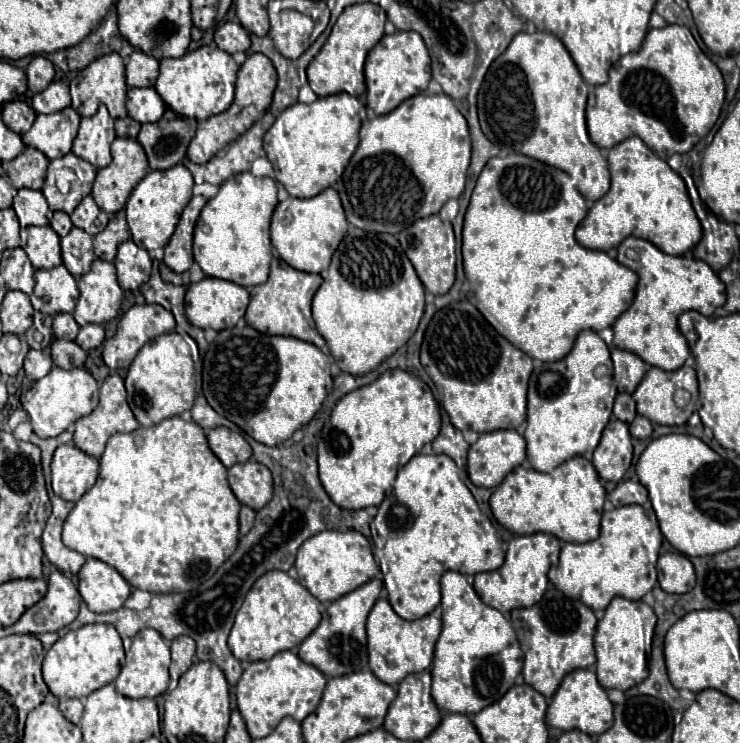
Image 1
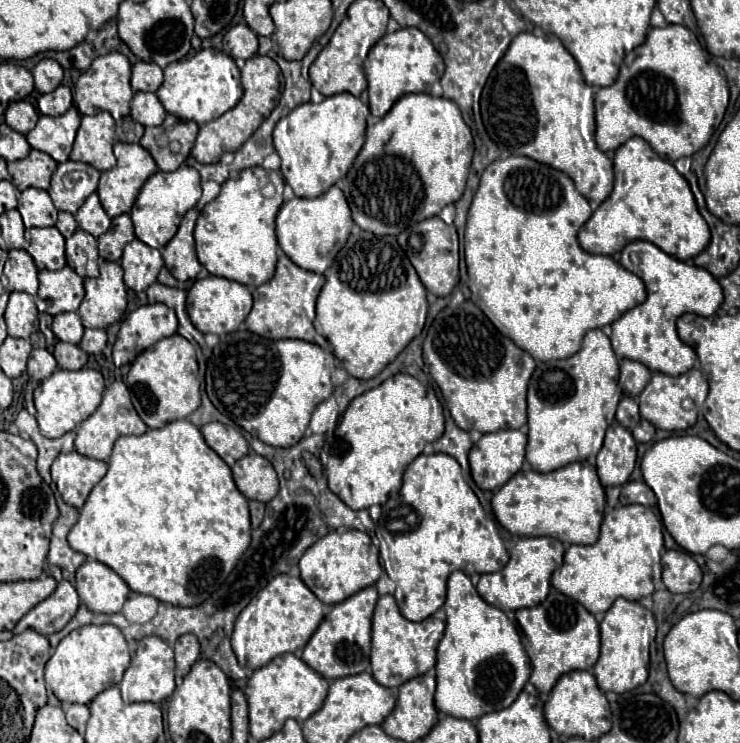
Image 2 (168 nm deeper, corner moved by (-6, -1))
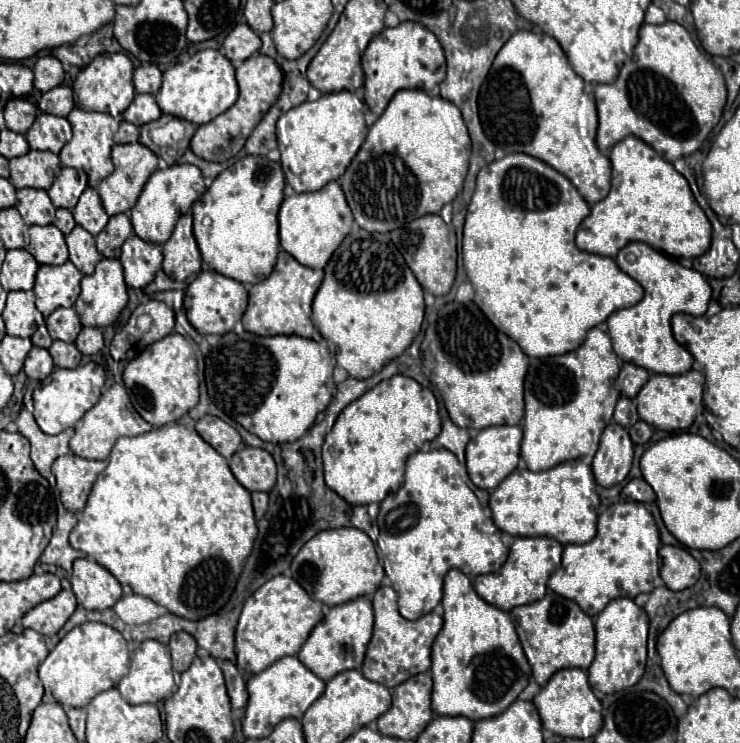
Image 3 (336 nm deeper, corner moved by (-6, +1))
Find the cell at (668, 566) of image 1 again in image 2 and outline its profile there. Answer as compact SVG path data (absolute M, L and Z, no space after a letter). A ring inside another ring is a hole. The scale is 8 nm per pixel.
M665 551L663 583L671 593L691 593L701 585L701 569L695 559L685 551Z

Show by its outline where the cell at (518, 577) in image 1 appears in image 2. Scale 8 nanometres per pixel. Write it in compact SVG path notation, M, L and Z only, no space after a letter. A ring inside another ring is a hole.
M521 537L511 549L511 559L505 565L505 569L501 569L497 573L481 575L477 591L489 605L505 612L517 611L521 607L539 605L549 593L549 587L551 587L549 579L551 579L553 571L562 565L564 553L565 547L559 539L553 539L553 537Z

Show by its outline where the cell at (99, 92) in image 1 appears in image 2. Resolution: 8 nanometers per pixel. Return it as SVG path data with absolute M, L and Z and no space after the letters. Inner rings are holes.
M107 53L103 57L97 57L91 67L77 79L75 83L75 93L73 101L77 109L83 115L93 115L99 111L109 111L113 119L121 119L129 115L129 103L133 97L133 89L129 85L129 75L131 75L131 63L123 53Z

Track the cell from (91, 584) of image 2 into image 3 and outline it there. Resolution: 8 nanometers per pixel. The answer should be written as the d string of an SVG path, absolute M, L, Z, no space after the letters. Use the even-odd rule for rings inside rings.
M75 559L71 589L85 609L111 609L121 597L119 581L93 559Z

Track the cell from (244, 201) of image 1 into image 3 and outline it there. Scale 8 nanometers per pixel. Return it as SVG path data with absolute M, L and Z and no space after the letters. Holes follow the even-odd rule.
M247 155L219 173L211 187L207 187L207 191L201 195L201 199L193 203L193 235L197 239L203 261L213 271L237 279L245 285L259 283L271 275L280 250L278 213L283 201L283 187L285 175L279 163L261 155Z

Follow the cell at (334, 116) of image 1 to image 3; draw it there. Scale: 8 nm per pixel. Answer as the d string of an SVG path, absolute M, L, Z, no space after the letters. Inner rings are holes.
M337 91L337 93L321 95L313 103L305 101L305 103L301 103L281 115L281 119L277 121L277 141L279 141L279 151L281 151L281 167L283 167L287 183L297 193L319 191L329 181L335 181L345 173L347 165L351 163L351 159L355 157L355 153L359 151L361 143L367 137L367 125L365 125L363 113L365 113L365 103L355 93Z

